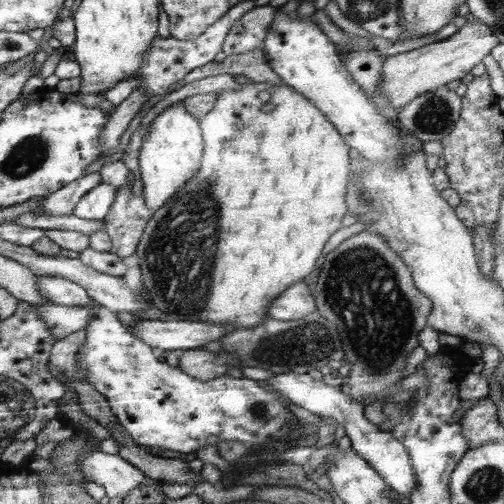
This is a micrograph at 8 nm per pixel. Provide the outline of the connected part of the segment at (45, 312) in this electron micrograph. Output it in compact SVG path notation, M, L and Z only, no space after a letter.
M54 303L37 305L45 323L49 325L49 331L53 333L53 339L62 340L65 336L78 332L85 328L91 319L93 306L64 306Z

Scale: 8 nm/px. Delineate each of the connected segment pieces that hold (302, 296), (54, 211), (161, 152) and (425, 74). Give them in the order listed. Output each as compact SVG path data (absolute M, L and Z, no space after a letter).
M303 280L293 284L269 304L268 316L286 322L300 320L312 315L316 310L317 299Z
M99 172L84 175L81 179L74 180L74 183L62 188L61 191L52 192L52 194L44 198L40 202L39 210L44 214L51 214L52 216L72 215L78 202L92 188L96 188L100 184L102 184L102 179L100 179Z
M181 101L168 105L147 127L150 131L146 133L138 164L144 182L145 203L155 212L197 175L204 159L204 130L201 129L199 119L190 114Z
M475 19L472 22L467 21L451 37L414 50L385 56L384 75L381 76L381 94L399 112L408 103L412 103L417 96L436 91L437 88L452 80L462 79L476 64L483 62L485 56L492 54L493 48L498 43L499 37L492 31L492 27Z

